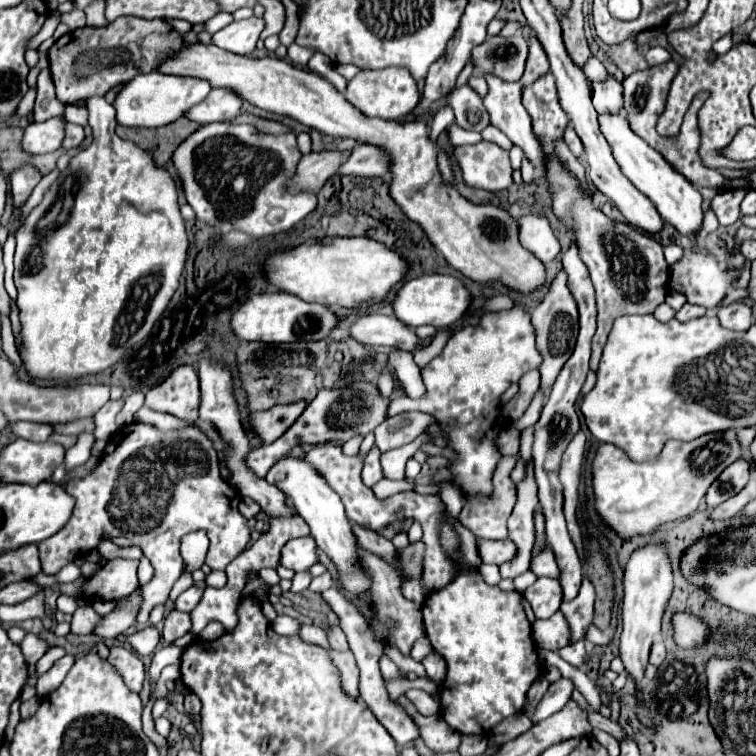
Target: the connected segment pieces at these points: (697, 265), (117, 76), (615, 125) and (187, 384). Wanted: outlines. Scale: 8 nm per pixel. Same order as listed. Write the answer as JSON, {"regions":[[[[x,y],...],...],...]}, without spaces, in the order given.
{"regions":[[[[689,252],[679,262],[669,266],[669,276],[671,276],[669,286],[673,290],[683,292],[687,296],[689,304],[697,304],[697,306],[705,306],[709,310],[717,310],[721,300],[727,296],[727,292],[731,288],[735,288],[739,276],[741,276],[741,270],[723,266],[713,256],[709,256],[705,252]]],[[[121,16],[105,28],[79,28],[61,36],[49,50],[49,68],[63,104],[79,104],[91,96],[105,96],[113,86],[129,82],[133,76],[157,70],[161,56],[183,46],[181,36],[165,20],[141,20]]],[[[611,114],[599,116],[599,130],[605,136],[607,144],[611,146],[611,152],[621,172],[631,180],[631,184],[655,204],[663,220],[673,224],[681,234],[693,238],[693,234],[701,228],[701,222],[703,222],[699,190],[693,184],[689,184],[689,180],[685,180],[679,172],[675,172],[655,148],[651,148],[645,140],[633,134],[625,116],[611,116]]],[[[183,364],[171,372],[165,382],[153,386],[145,396],[145,406],[157,412],[169,412],[183,420],[197,420],[199,380],[191,364]]]]}

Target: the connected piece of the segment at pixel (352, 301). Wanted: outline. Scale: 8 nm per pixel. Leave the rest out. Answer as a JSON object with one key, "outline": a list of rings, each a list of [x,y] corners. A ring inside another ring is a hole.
{"outline":[[[323,238],[287,252],[277,252],[267,260],[265,274],[271,284],[301,300],[367,310],[383,302],[395,284],[407,276],[409,268],[411,264],[407,258],[373,238]]]}

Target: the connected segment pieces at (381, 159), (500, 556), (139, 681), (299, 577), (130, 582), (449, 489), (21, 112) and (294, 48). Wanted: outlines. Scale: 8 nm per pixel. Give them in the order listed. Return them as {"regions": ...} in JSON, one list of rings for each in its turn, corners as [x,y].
{"regions":[[[[359,144],[351,150],[349,158],[341,164],[337,174],[361,178],[389,178],[389,158],[379,148]]],[[[477,538],[477,550],[485,564],[503,564],[515,554],[515,544],[511,540],[483,540]]],[[[117,646],[117,648],[111,648],[111,654],[107,660],[117,668],[117,672],[123,676],[125,684],[133,692],[141,692],[141,686],[145,680],[145,668],[135,652],[127,650],[125,646]]],[[[297,572],[293,576],[293,586],[291,586],[291,592],[303,592],[311,582],[311,576],[309,572]]],[[[115,558],[103,566],[99,574],[89,578],[85,586],[87,600],[117,600],[137,590],[137,560]]],[[[441,484],[441,500],[445,504],[445,510],[449,512],[449,516],[459,516],[465,500],[461,498],[461,492],[455,488],[455,486],[449,486],[449,484]]],[[[30,88],[25,94],[25,96],[22,98],[21,102],[18,105],[18,108],[16,110],[16,116],[26,116],[30,112],[33,111],[33,107],[36,100],[36,94],[37,94],[37,88]]],[[[291,44],[291,46],[287,48],[287,56],[289,56],[289,60],[291,60],[293,64],[305,66],[305,64],[309,62],[309,58],[313,56],[313,52],[311,52],[309,48],[299,48],[297,44]]]]}

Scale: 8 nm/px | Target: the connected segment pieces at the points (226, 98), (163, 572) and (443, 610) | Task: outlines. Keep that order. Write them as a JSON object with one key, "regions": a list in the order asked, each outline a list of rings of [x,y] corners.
{"regions":[[[[213,88],[209,96],[191,108],[185,116],[199,124],[211,124],[211,122],[231,122],[241,112],[243,100],[235,92],[229,92],[229,88]]],[[[131,424],[127,432],[119,430],[107,444],[103,458],[97,462],[97,466],[87,476],[69,480],[65,490],[75,498],[77,504],[65,528],[39,544],[43,572],[57,574],[63,566],[67,566],[77,556],[83,556],[95,550],[103,540],[111,540],[117,546],[133,546],[133,544],[141,546],[143,554],[149,558],[149,562],[155,568],[153,580],[139,588],[141,604],[137,612],[137,624],[145,624],[153,606],[165,604],[173,584],[181,576],[183,558],[179,552],[179,544],[185,534],[195,530],[205,530],[211,540],[209,552],[207,552],[207,564],[211,566],[211,570],[225,570],[227,564],[239,552],[245,550],[251,528],[247,526],[247,518],[237,508],[241,496],[219,474],[217,452],[209,444],[209,440],[207,444],[193,444],[193,446],[195,448],[161,448],[161,452],[157,452],[155,448],[155,454],[153,454],[153,448],[149,448],[149,442],[143,442],[143,424]]],[[[463,570],[457,580],[441,590],[433,590],[423,604],[425,634],[437,654],[447,662],[447,676],[439,686],[441,716],[459,734],[483,734],[495,724],[523,710],[525,696],[535,678],[541,676],[541,664],[531,638],[531,624],[521,606],[517,592],[503,592],[485,584],[479,572]]]]}

